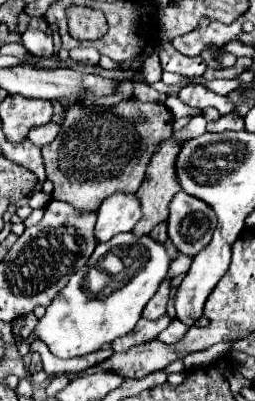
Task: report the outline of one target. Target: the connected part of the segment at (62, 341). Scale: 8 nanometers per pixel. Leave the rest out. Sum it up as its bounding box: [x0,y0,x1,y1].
[33,233,171,359]

